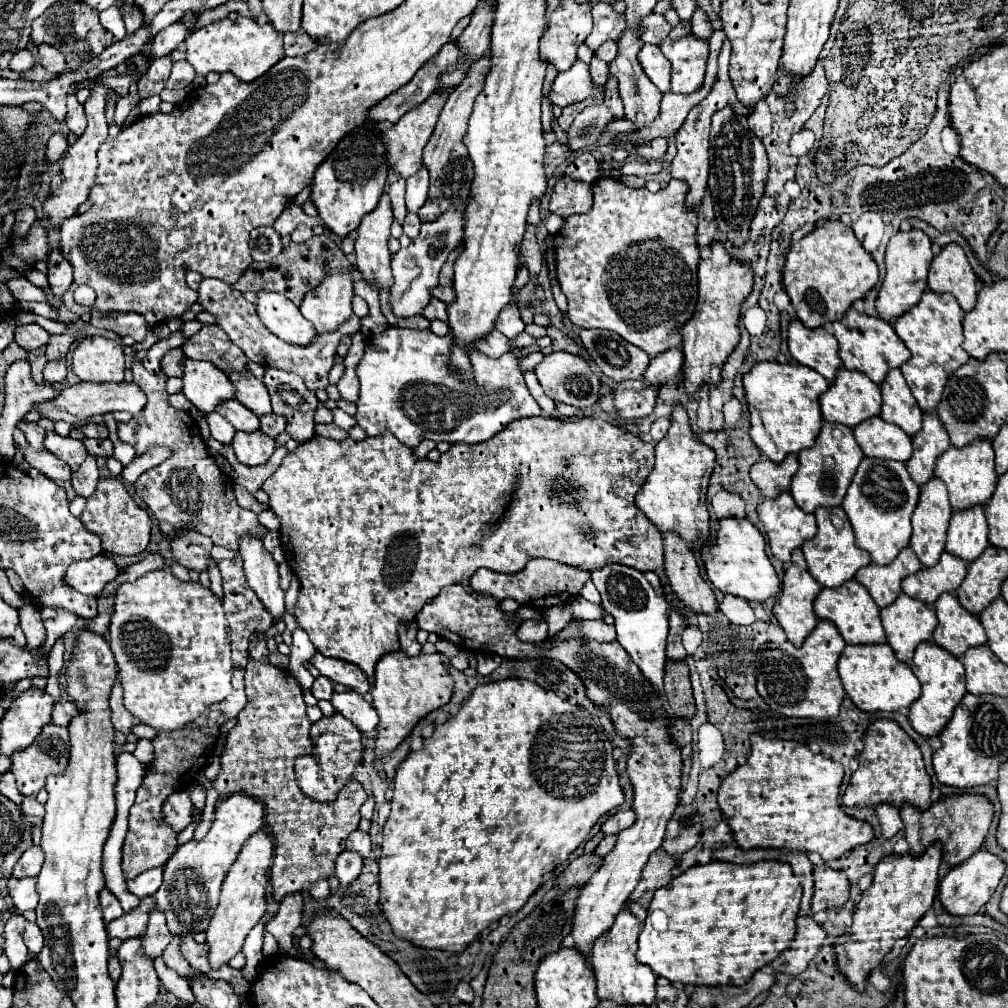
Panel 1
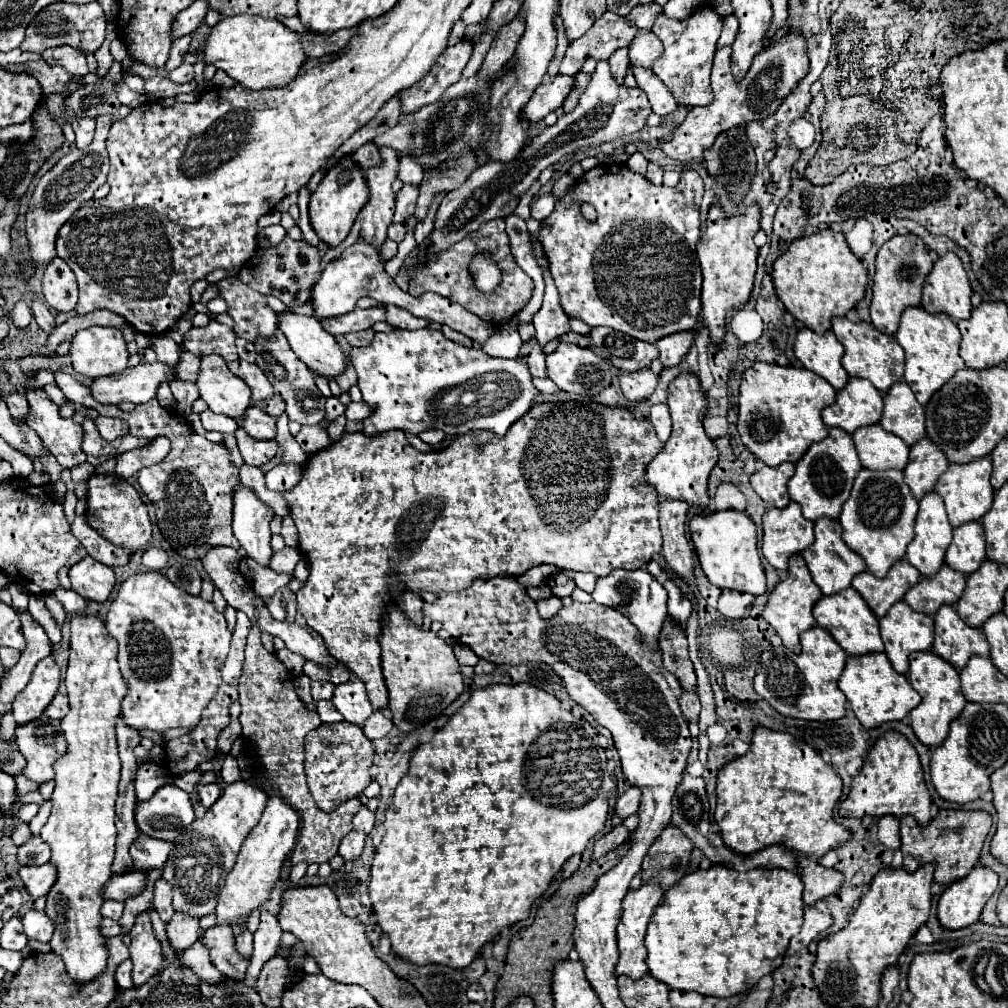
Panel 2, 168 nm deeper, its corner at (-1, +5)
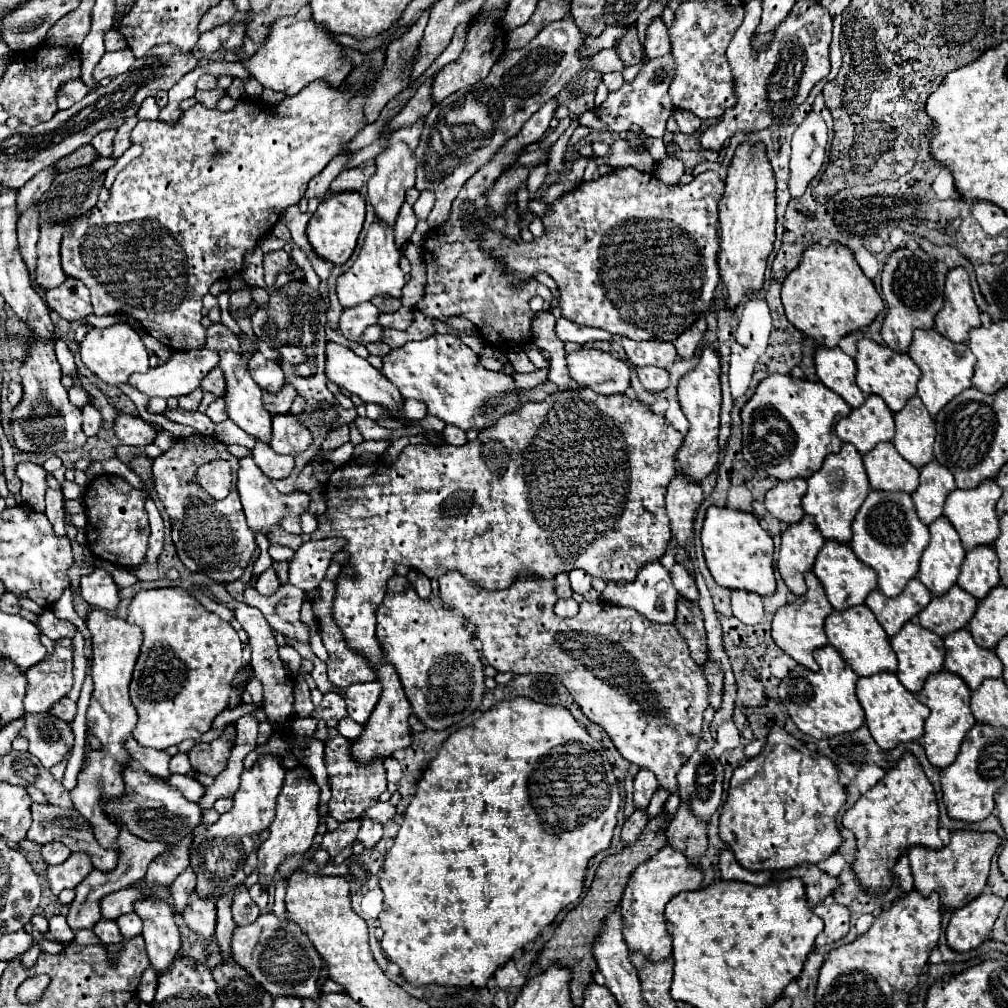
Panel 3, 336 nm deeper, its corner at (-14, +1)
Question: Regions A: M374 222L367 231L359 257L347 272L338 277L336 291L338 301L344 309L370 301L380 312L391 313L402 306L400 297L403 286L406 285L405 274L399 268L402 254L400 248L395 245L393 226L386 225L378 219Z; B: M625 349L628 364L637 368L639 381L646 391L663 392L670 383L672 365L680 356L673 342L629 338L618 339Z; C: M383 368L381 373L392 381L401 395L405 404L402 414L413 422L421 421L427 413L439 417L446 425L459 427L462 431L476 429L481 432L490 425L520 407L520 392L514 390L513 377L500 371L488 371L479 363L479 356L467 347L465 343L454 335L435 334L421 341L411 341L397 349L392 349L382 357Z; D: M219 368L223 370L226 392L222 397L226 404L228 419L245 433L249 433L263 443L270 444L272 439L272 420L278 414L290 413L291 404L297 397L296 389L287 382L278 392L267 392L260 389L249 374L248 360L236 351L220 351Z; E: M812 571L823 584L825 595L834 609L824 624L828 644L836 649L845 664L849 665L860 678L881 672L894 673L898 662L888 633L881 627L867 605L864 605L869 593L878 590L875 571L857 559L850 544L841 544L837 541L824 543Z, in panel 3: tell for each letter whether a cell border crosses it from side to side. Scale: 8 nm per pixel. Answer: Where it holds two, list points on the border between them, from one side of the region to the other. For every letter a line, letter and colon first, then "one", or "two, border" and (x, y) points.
A: two, border (399, 298), (390, 295), (376, 295), (369, 300)
B: two, border (637, 368), (644, 365), (653, 365), (668, 371)
C: two, border (405, 400), (407, 398), (420, 400), (426, 406), (428, 412)
D: two, border (262, 390), (262, 404), (268, 412), (274, 415)
E: two, border (863, 604), (857, 604), (842, 610), (834, 610)

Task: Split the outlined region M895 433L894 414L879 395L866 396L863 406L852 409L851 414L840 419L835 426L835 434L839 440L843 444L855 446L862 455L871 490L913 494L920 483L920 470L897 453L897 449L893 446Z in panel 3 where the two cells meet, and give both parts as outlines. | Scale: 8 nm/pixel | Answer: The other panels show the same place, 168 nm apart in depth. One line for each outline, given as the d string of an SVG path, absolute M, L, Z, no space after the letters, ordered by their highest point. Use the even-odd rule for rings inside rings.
M868 395L863 406L852 409L835 426L835 434L843 444L851 444L862 456L881 442L893 442L896 433L894 414L879 398Z
M881 442L862 456L871 490L913 494L920 483L920 470L897 453L893 442Z

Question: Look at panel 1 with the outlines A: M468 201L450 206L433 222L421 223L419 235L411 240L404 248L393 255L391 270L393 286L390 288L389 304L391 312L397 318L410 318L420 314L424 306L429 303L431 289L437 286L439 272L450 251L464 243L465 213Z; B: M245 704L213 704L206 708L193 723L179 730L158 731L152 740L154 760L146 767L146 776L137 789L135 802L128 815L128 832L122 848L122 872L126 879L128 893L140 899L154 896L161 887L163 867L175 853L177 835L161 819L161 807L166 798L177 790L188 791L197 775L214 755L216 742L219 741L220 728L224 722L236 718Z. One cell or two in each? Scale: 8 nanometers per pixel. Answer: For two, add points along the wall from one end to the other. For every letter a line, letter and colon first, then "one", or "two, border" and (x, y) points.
A: one
B: two, border (162, 867), (152, 867), (139, 873), (134, 878), (126, 880)

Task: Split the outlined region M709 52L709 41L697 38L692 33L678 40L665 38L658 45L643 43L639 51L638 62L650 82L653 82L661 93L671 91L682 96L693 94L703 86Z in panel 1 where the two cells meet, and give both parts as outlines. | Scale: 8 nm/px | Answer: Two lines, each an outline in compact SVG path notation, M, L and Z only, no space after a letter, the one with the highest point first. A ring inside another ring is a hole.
M692 33L678 40L665 38L658 46L671 65L670 91L682 96L701 89L710 52L709 41Z
M643 43L641 51L639 51L638 62L650 82L653 82L661 93L665 94L670 91L671 65L665 55L661 53L658 45Z

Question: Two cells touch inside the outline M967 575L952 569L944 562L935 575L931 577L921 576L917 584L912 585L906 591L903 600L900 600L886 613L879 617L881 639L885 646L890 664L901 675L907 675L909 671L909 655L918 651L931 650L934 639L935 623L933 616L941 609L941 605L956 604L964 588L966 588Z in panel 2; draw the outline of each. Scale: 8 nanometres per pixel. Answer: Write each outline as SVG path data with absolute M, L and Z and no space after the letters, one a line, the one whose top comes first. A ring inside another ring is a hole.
M944 562L935 575L921 576L920 581L906 591L903 601L914 611L934 616L941 605L953 605L959 601L966 588L966 580L967 575Z
M903 600L894 603L886 615L879 617L879 628L890 664L901 675L907 675L909 671L909 655L911 653L931 650L933 645L935 630L933 616L914 611Z

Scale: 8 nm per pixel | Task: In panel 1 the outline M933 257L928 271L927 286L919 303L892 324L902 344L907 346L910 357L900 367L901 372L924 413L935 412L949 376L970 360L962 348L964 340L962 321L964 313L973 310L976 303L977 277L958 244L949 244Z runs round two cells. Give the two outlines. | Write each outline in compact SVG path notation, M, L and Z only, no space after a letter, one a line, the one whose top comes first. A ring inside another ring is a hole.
M949 244L933 257L928 271L929 291L955 297L964 313L973 310L976 303L977 277L958 244Z
M927 289L919 303L892 324L897 336L910 353L909 361L900 367L901 372L917 400L917 405L924 413L935 412L949 376L970 360L969 354L962 348L963 317L964 312L955 297L937 294Z

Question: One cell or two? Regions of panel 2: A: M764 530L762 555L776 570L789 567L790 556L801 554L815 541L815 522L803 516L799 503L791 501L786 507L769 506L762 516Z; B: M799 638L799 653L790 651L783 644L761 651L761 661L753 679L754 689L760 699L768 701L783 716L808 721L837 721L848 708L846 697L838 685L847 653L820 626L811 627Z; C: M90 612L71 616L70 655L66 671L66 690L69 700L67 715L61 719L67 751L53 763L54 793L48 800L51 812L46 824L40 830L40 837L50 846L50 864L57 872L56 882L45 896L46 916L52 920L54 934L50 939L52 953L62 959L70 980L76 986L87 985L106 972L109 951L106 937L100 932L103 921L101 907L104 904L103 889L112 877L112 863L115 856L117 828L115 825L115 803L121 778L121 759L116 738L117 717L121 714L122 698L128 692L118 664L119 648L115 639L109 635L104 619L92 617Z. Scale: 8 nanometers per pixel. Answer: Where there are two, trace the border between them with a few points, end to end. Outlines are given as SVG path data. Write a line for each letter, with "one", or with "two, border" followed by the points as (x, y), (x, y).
A: one
B: one
C: one

